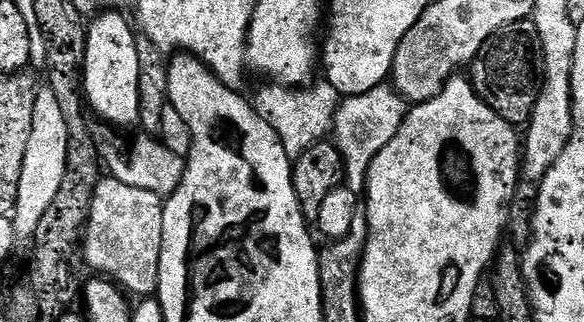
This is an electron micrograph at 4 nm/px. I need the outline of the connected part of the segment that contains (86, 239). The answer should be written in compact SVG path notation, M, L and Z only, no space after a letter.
M112 177L102 178L97 184L89 219L83 232L83 258L90 272L108 277L130 296L153 297L159 281L159 257L163 245L162 196L123 185Z

